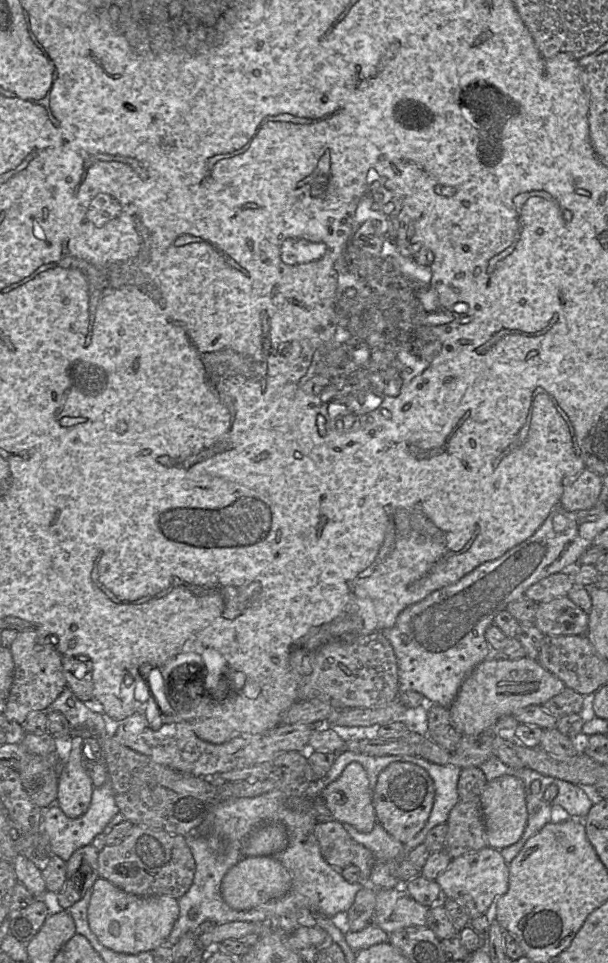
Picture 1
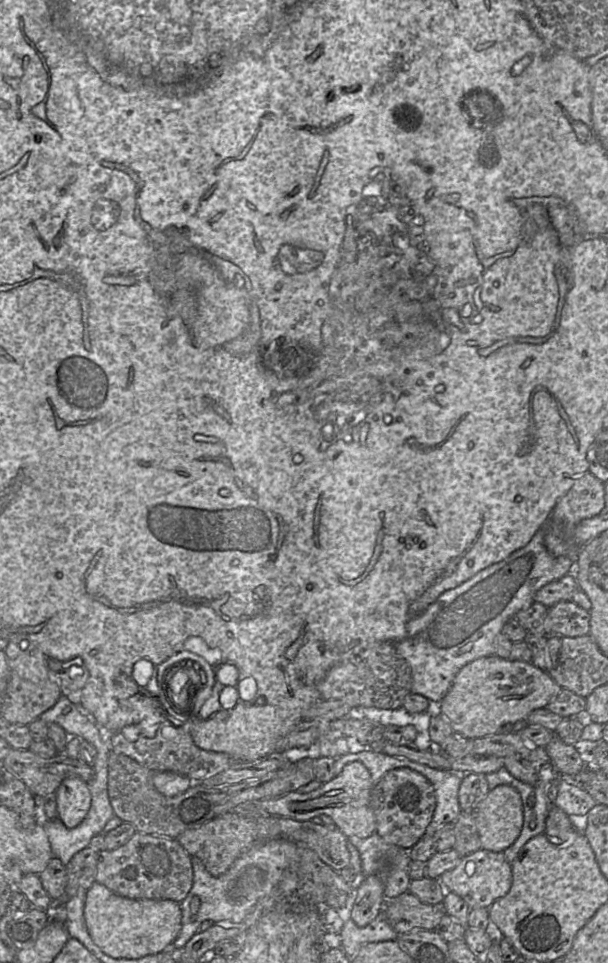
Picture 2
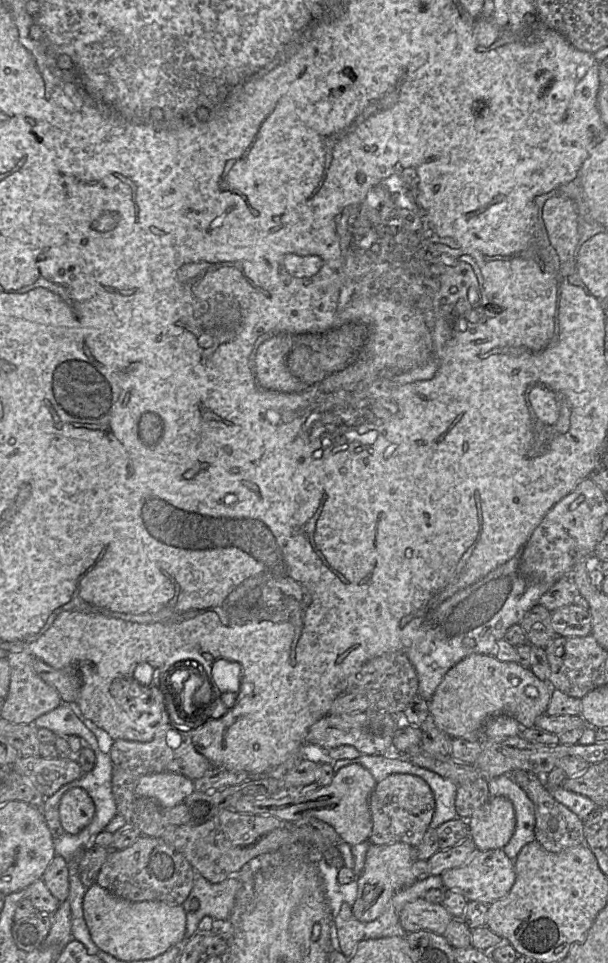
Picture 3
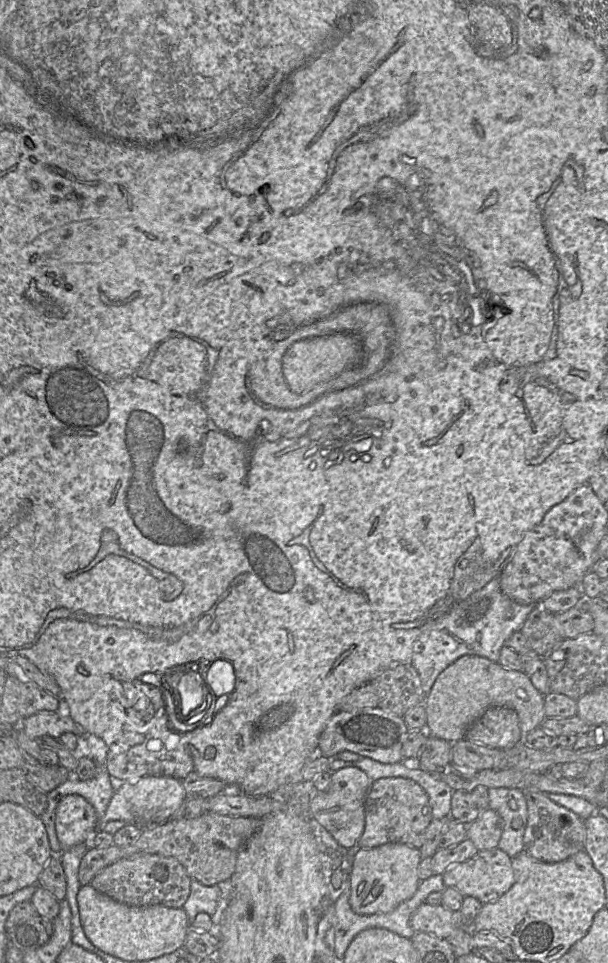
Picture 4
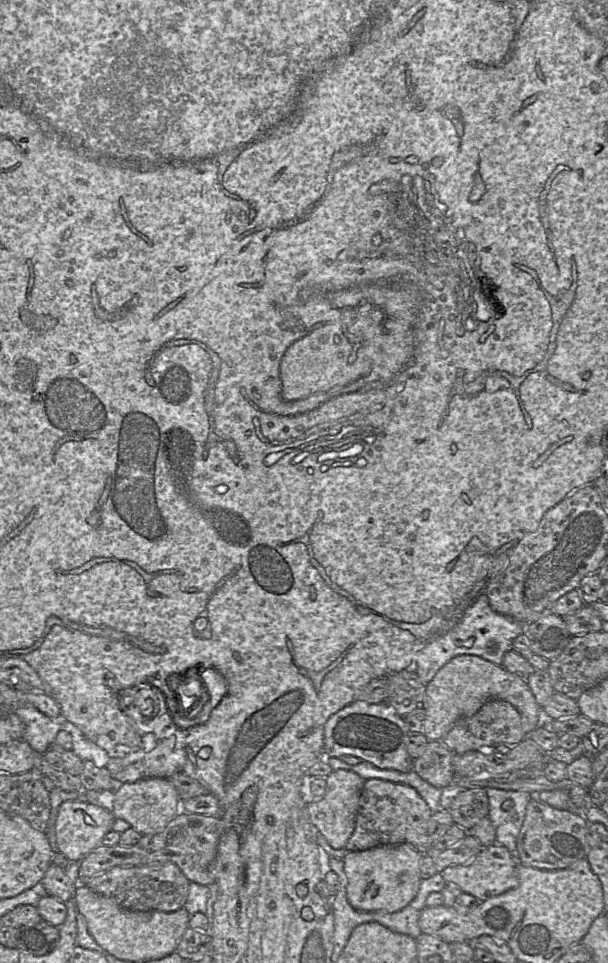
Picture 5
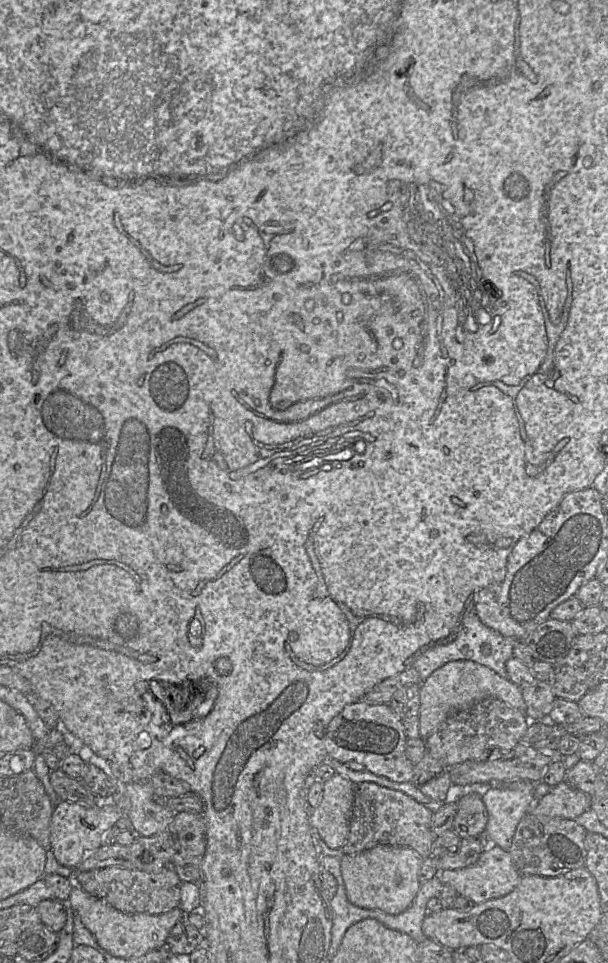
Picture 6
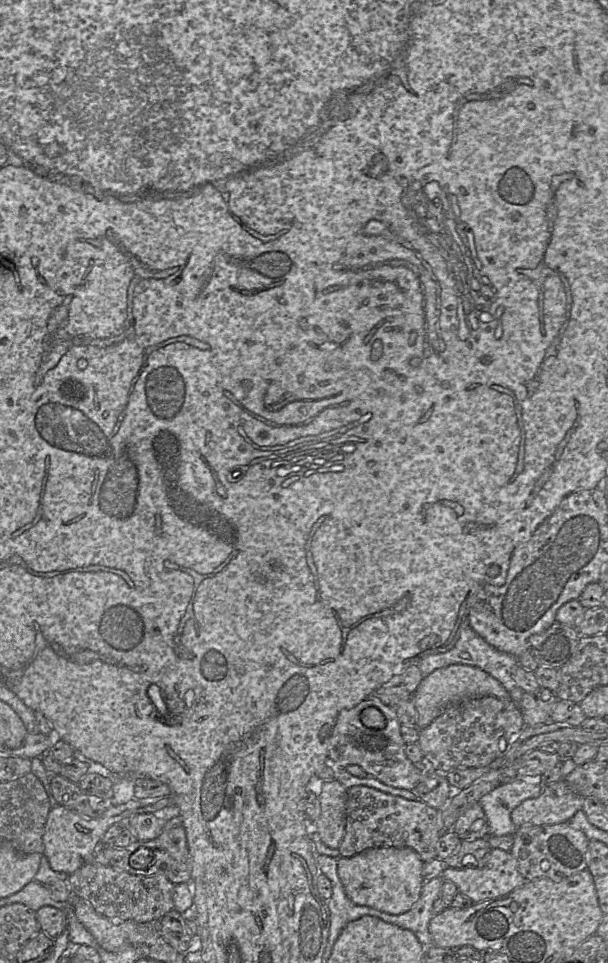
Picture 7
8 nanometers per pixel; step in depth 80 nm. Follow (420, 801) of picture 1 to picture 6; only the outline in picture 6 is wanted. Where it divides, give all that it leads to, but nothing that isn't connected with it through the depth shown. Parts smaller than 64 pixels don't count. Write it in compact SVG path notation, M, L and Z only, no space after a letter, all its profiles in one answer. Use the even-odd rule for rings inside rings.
M373 782L355 784L349 834L342 846L344 854L357 854L377 845L408 846L421 858L433 855L437 838L432 830L433 810L405 793Z

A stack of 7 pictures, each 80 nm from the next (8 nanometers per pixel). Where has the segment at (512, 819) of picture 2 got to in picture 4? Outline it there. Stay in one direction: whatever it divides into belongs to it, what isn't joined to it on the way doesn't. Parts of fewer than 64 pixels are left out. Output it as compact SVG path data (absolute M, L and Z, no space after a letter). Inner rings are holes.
M490 808L486 809L475 821L467 826L467 838L474 843L478 851L496 848L501 834L502 820Z

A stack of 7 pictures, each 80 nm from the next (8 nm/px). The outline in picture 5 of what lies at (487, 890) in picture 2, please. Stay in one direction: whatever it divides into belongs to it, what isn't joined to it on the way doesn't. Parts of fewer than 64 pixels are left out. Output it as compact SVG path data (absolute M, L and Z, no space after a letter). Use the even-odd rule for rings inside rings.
M494 844L482 850L469 863L449 866L441 874L446 884L455 884L462 893L476 897L480 902L501 895L518 885L518 861L504 846Z

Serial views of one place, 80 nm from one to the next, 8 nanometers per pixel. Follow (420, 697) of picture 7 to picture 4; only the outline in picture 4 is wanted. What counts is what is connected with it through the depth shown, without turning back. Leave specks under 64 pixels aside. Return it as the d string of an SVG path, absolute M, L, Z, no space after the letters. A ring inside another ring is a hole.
M478 655L461 656L438 675L430 692L426 695L428 736L444 739L450 743L464 739L469 727L490 707L508 707L515 710L524 737L534 729L541 727L546 718L544 695L533 686L527 674L506 669L498 662Z

